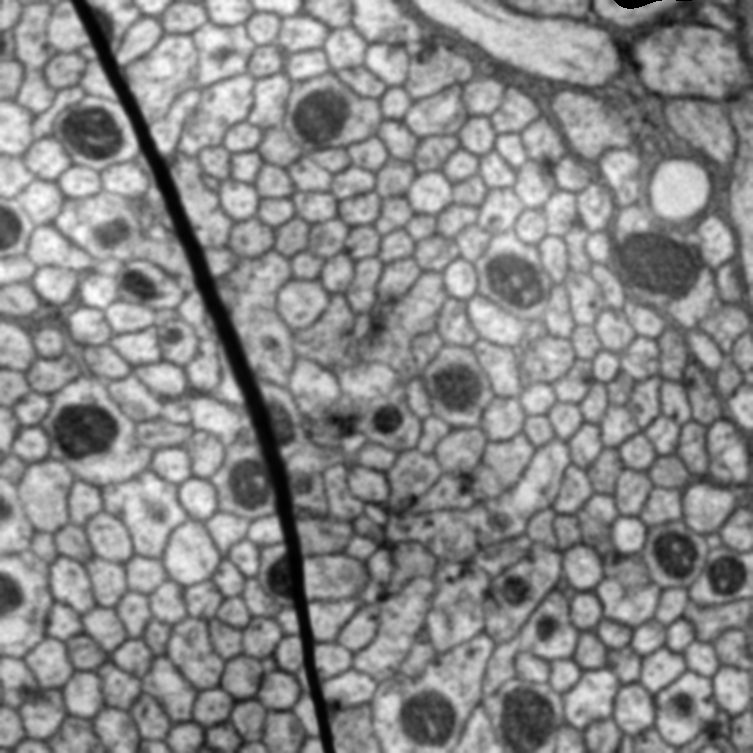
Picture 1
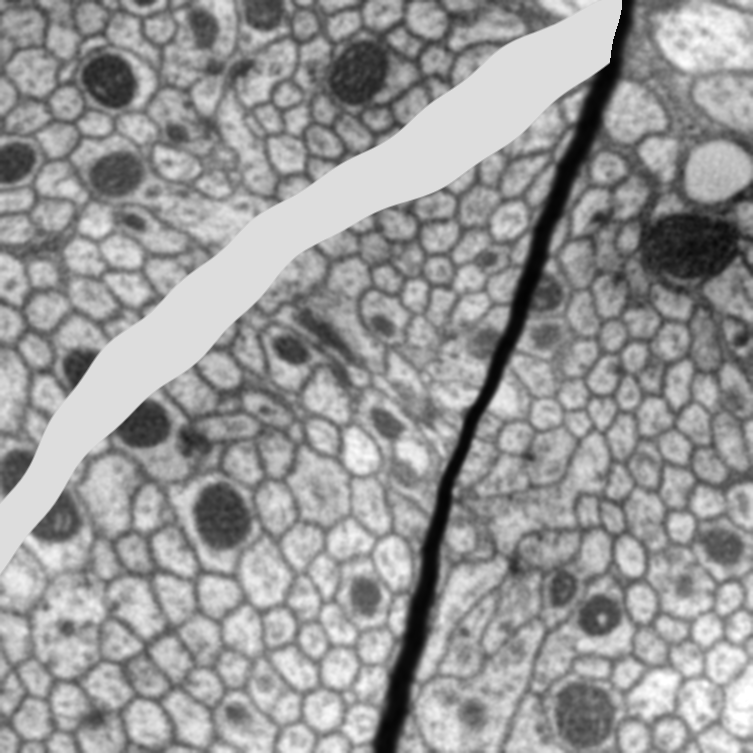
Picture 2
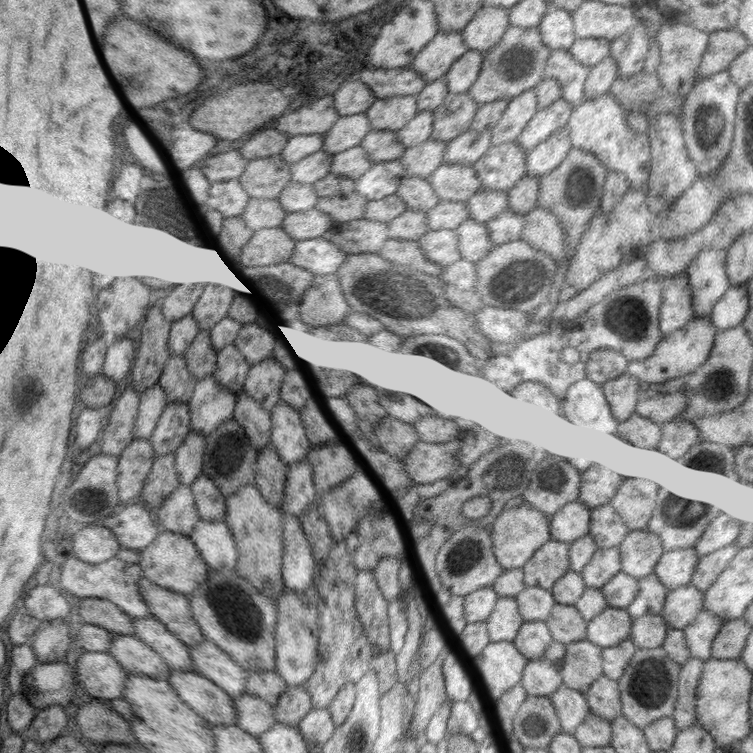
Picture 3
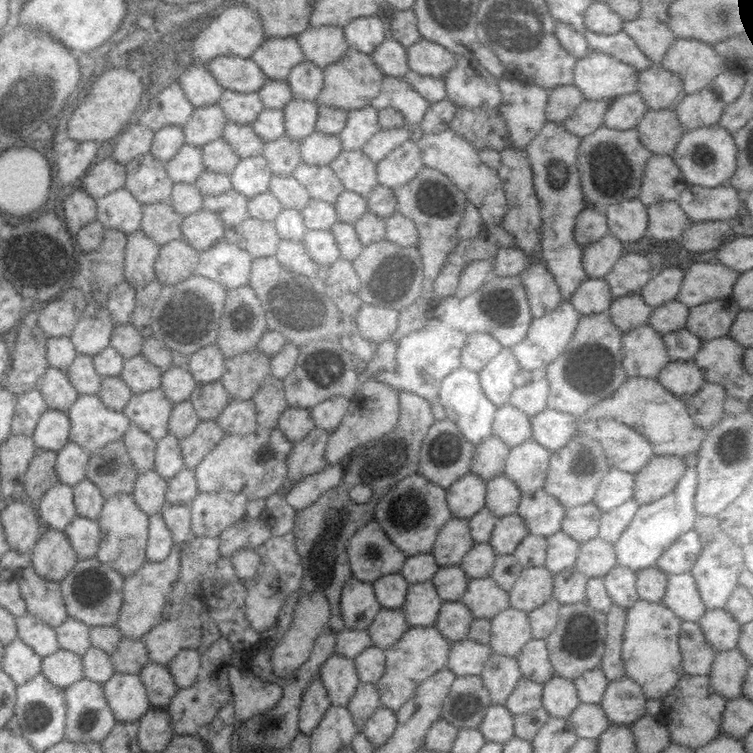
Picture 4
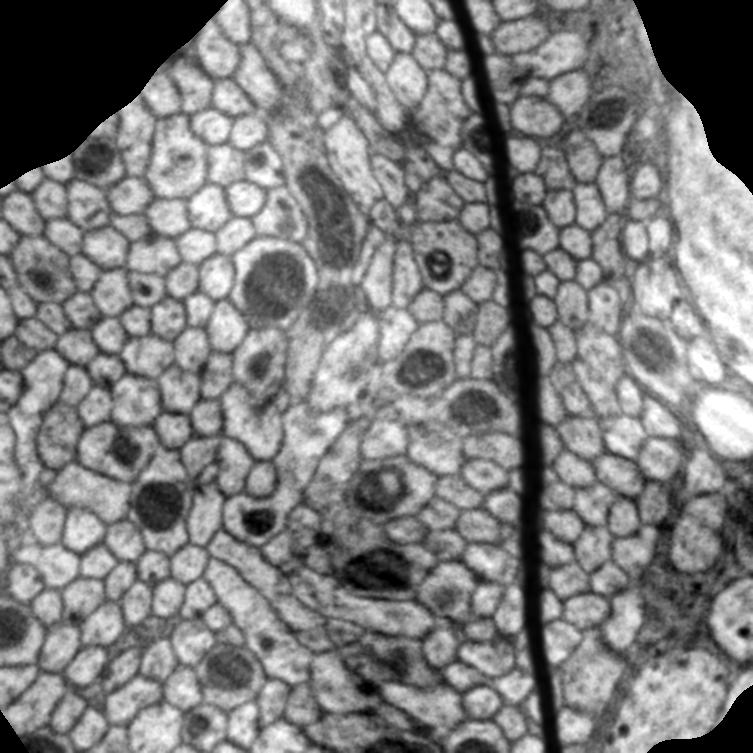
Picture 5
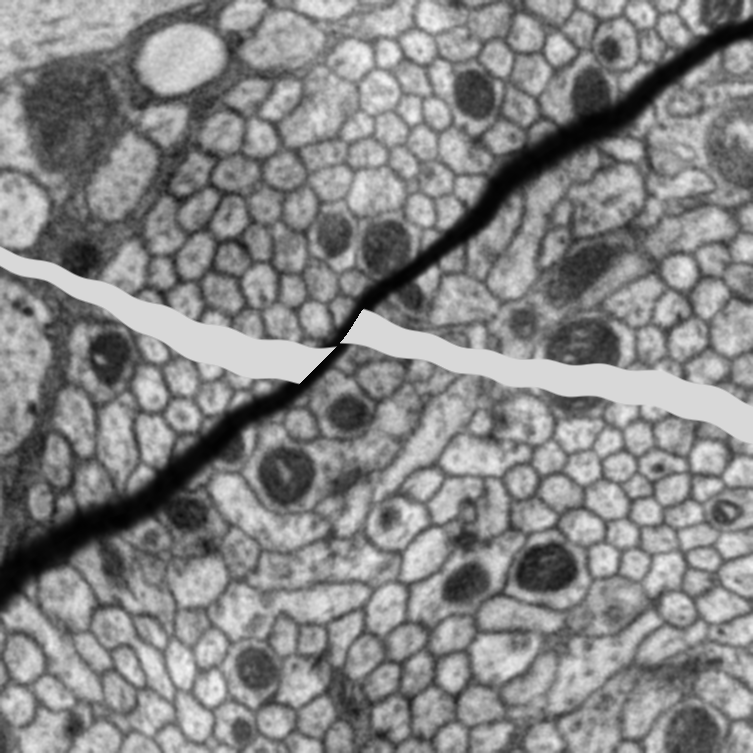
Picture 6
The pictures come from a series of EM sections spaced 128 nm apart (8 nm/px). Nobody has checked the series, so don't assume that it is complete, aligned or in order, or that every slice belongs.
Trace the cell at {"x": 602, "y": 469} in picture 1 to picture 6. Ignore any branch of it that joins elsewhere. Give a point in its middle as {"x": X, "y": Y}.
{"x": 524, "y": 109}

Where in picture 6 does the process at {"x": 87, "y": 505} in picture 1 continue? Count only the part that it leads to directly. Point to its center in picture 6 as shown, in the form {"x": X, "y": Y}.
{"x": 550, "y": 568}

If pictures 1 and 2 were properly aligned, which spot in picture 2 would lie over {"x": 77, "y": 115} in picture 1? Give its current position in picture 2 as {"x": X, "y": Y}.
{"x": 100, "y": 64}

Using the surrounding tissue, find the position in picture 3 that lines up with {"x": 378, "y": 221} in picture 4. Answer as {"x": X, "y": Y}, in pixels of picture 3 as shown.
{"x": 514, "y": 221}

